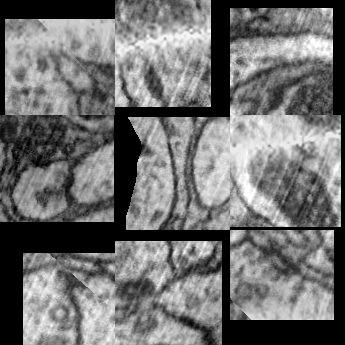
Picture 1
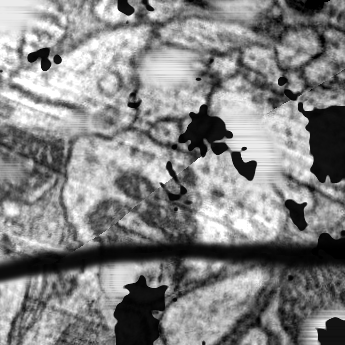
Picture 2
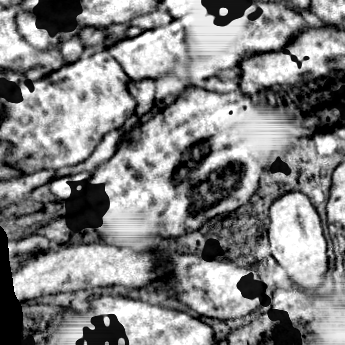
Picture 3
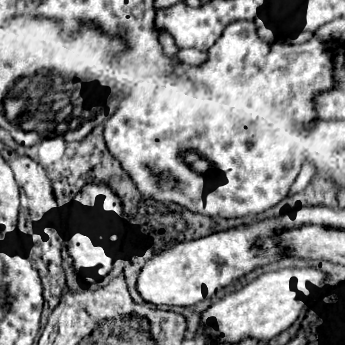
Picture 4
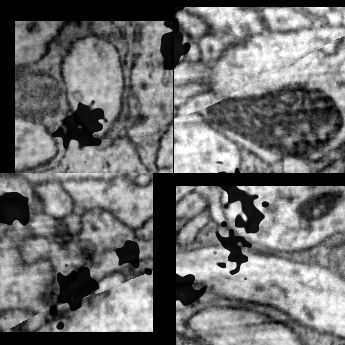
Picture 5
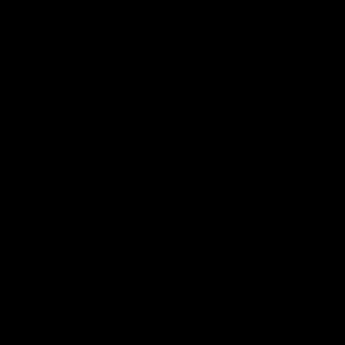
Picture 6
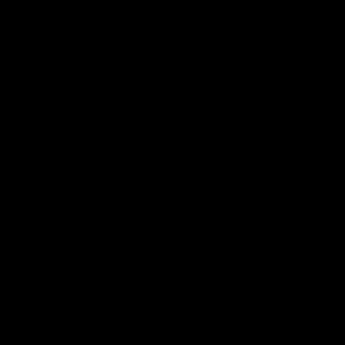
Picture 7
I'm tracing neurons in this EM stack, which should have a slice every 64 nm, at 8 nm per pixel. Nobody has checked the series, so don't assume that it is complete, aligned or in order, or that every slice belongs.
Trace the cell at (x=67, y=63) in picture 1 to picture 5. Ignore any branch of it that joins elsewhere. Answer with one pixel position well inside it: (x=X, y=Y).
(x=192, y=205)

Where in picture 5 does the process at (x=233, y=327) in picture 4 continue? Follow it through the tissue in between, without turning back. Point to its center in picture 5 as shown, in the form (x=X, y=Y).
(x=251, y=343)

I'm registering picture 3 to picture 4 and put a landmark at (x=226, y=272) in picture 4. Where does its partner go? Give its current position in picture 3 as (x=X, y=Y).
(x=168, y=287)

